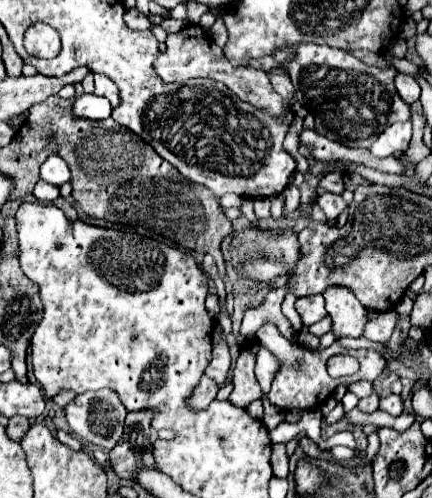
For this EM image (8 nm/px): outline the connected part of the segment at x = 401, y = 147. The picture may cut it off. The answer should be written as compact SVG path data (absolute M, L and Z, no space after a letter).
M410 121L394 123L376 139L376 143L370 147L370 153L376 157L390 157L396 151L406 151L410 143L410 135L412 135Z

